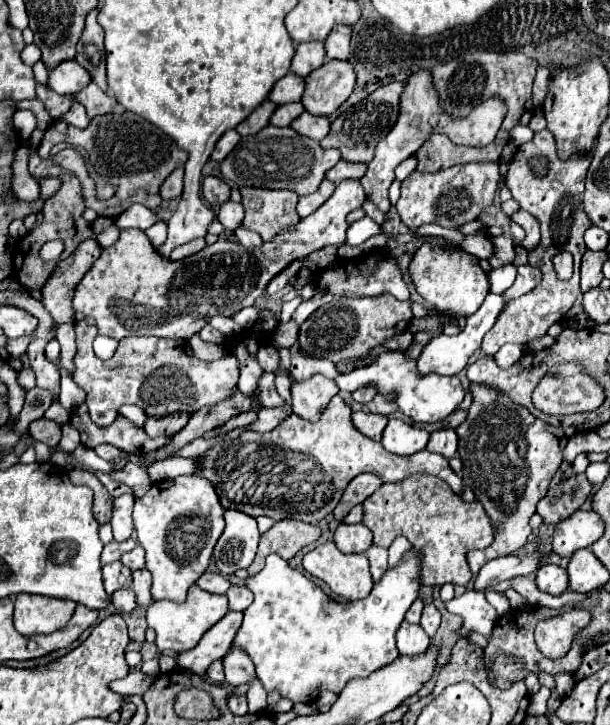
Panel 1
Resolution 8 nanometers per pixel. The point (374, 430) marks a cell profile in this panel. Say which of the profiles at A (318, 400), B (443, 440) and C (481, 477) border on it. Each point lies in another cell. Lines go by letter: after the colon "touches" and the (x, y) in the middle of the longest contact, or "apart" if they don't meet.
A: apart
B: apart
C: apart

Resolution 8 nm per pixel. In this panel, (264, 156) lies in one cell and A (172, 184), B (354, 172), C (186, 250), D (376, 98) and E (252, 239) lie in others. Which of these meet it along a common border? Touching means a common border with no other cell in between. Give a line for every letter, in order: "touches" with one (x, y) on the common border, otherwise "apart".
A: apart
B: touches (331, 167)
C: apart
D: touches (330, 148)
E: apart

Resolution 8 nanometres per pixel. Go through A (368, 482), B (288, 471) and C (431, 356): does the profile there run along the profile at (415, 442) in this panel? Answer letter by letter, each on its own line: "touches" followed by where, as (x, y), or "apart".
A: apart
B: touches (399, 455)
C: apart

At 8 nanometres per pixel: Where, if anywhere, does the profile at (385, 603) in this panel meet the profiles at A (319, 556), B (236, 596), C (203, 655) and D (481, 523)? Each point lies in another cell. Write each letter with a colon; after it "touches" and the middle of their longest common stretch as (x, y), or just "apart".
A: touches (362, 598)
B: touches (251, 592)
C: touches (237, 629)
D: touches (418, 565)

